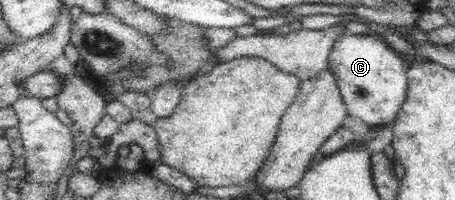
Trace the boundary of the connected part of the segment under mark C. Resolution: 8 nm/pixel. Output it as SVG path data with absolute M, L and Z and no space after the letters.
M342 34L334 39L326 68L334 74L347 115L360 117L370 128L390 125L406 99L407 66L404 58L377 36Z

